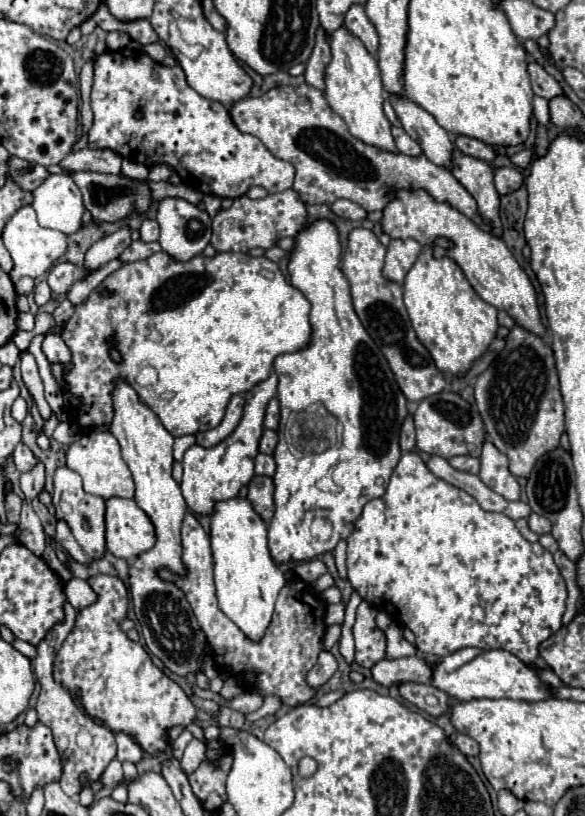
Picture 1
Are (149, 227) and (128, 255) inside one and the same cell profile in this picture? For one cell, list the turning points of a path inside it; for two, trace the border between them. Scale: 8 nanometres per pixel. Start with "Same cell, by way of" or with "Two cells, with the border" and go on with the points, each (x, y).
Two cells, with the border (140, 240), (142, 240), (142, 242), (145, 243), (158, 241)

